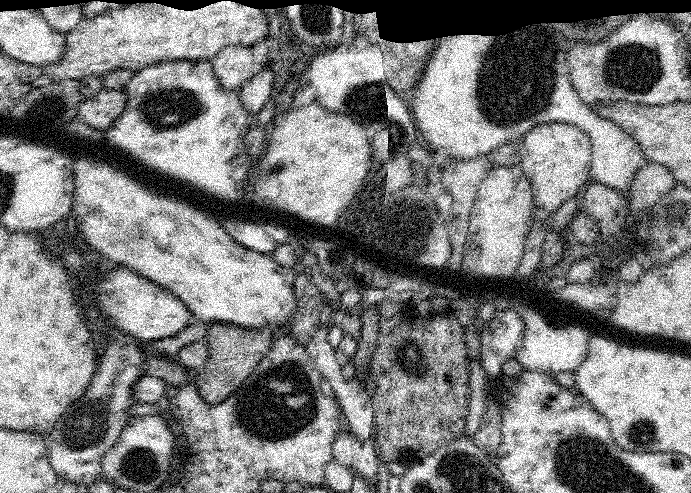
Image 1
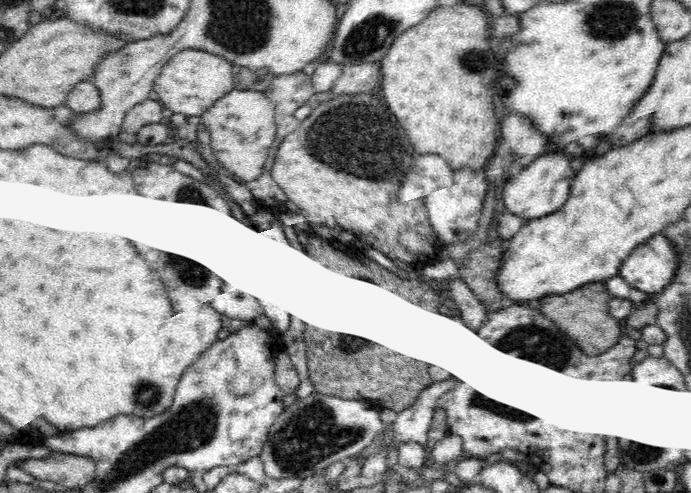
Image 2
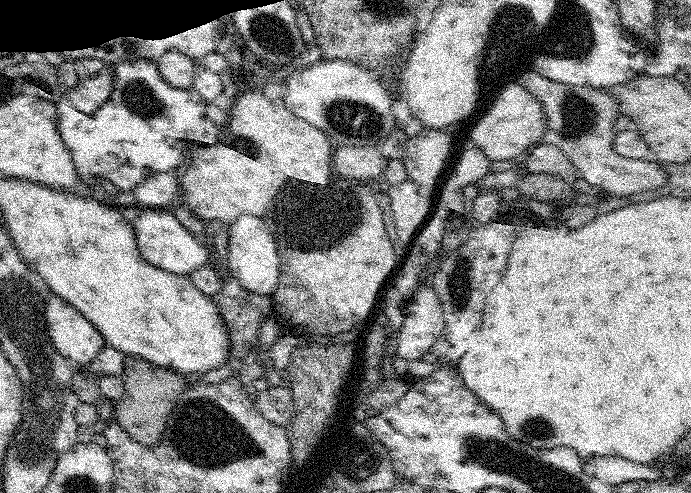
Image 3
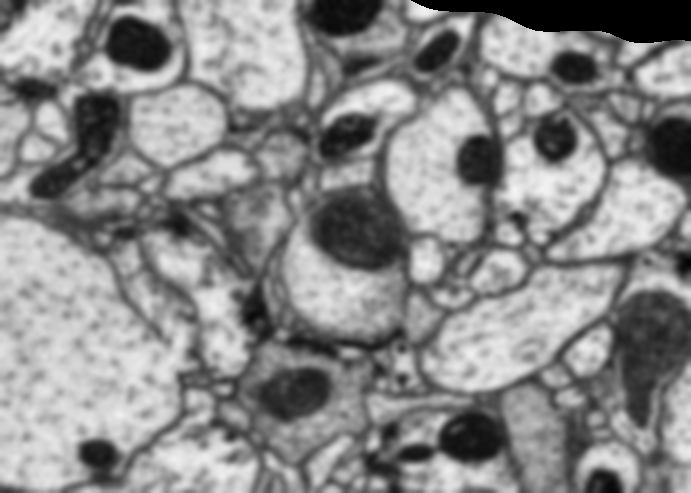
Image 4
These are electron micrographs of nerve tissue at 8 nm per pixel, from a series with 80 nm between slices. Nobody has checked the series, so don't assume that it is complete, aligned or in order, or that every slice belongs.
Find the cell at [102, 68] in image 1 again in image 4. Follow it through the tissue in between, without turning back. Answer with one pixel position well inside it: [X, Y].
[530, 36]

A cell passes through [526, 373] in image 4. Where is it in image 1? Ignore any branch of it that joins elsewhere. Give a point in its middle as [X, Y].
[134, 206]

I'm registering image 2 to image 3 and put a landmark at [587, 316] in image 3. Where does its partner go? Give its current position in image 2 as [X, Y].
[44, 309]

